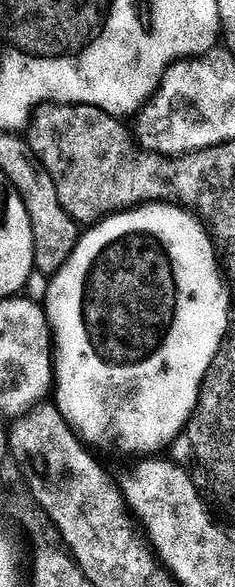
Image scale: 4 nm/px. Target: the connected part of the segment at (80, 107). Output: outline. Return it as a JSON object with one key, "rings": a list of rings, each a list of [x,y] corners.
{"rings":[[[45,102],[36,111],[32,113],[31,121],[26,129],[26,139],[28,147],[32,149],[33,156],[40,161],[40,165],[47,170],[50,178],[54,178],[54,186],[58,186],[58,202],[62,202],[62,206],[69,214],[75,218],[77,225],[91,226],[110,216],[114,212],[130,210],[135,206],[142,206],[147,202],[162,202],[178,200],[183,195],[189,195],[189,199],[193,200],[196,196],[204,196],[204,192],[208,192],[208,156],[205,152],[191,152],[188,156],[158,156],[155,154],[144,154],[136,156],[138,153],[137,145],[134,143],[133,133],[130,131],[123,119],[112,116],[108,112],[103,112],[100,108],[95,108],[89,104],[57,104],[55,102]]]}

